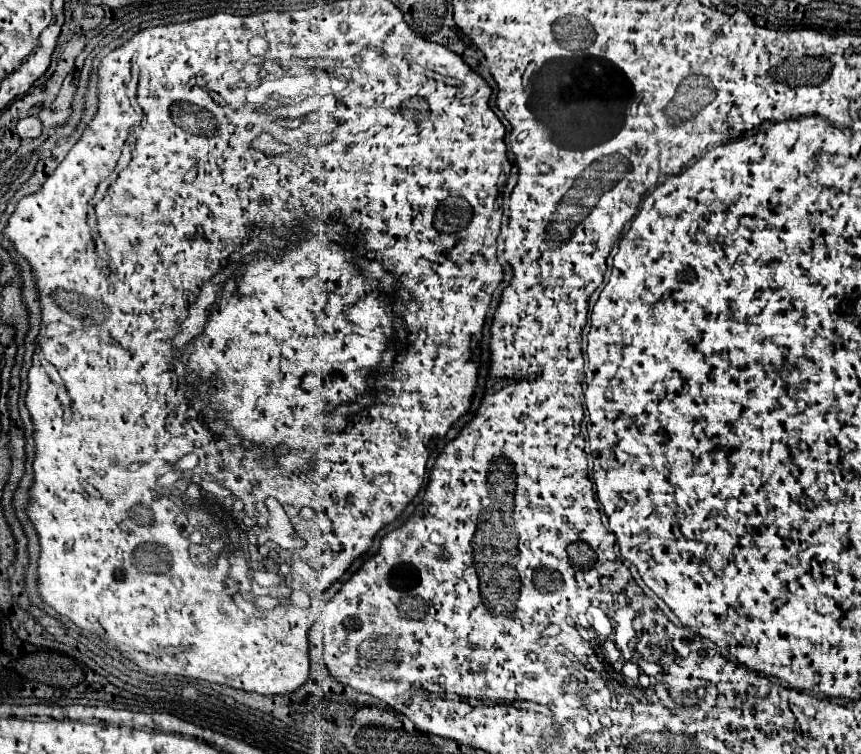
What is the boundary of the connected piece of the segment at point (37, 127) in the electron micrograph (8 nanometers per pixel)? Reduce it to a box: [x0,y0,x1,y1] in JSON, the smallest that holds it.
[17,117,41,139]

